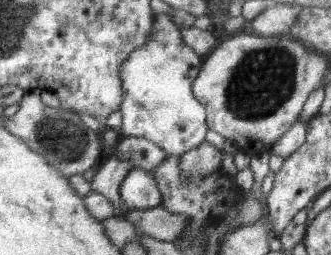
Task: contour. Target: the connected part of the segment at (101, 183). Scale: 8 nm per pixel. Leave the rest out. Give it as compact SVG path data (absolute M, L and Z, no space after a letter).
M116 150L109 160L96 169L96 175L91 181L92 192L97 192L109 199L117 210L115 211L117 217L122 217L126 213L121 187L133 168L135 168L133 161L125 161L124 158L120 158Z

